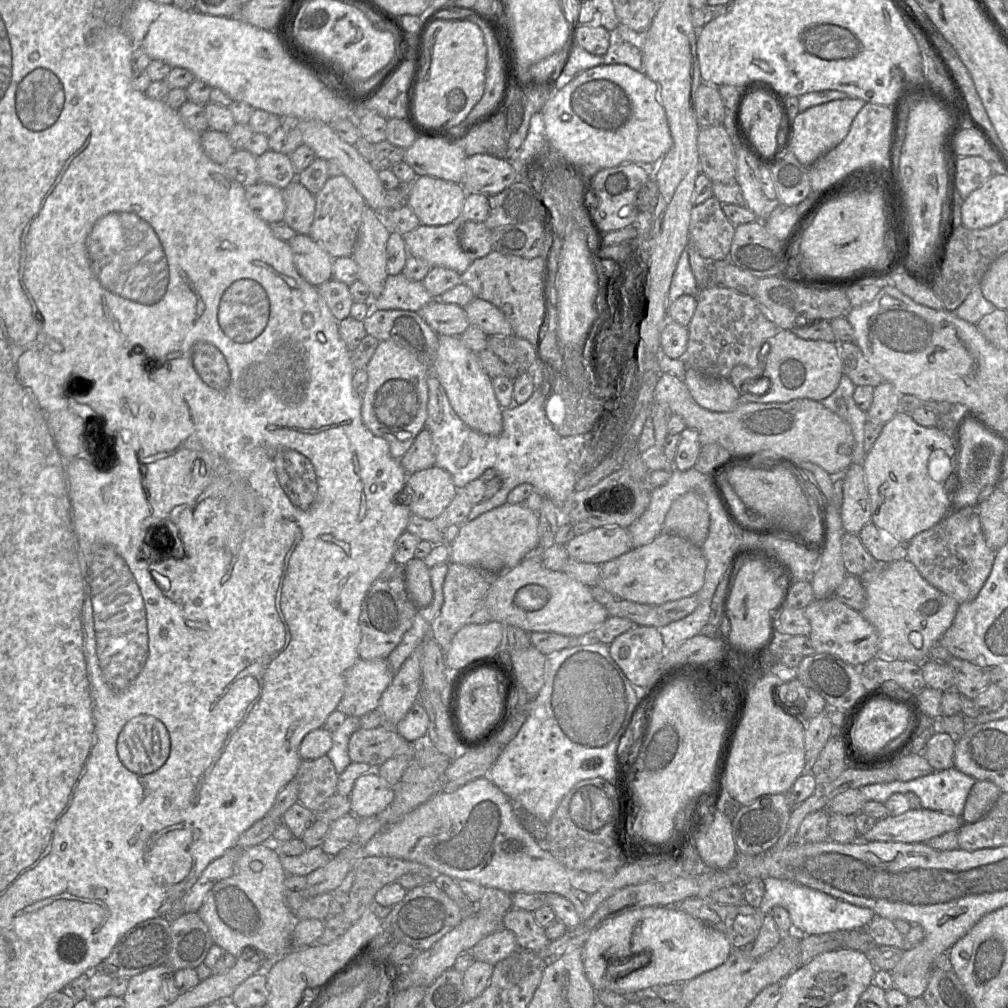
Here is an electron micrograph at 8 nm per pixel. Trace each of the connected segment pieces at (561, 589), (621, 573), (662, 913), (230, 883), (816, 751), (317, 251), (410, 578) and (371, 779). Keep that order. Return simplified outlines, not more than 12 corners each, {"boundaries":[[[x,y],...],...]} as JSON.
{"boundaries":[[[543,498],[539,543],[488,590],[492,621],[589,636],[609,618],[590,587],[545,568],[558,507]],[[660,533],[600,566],[621,600],[661,605],[695,595],[699,546]],[[674,907],[604,922],[582,948],[595,989],[685,983],[733,950]],[[274,844],[243,850],[197,911],[213,942],[268,965],[293,949]],[[827,712],[805,722],[805,754],[815,762],[835,729]],[[309,235],[287,241],[300,276],[318,287],[333,258]],[[423,560],[405,564],[406,588],[418,609],[433,599]],[[373,770],[348,797],[361,819],[383,812],[395,791]]]}

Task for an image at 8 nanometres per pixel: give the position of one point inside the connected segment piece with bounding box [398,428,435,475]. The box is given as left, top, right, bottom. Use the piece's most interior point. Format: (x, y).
(420, 456)

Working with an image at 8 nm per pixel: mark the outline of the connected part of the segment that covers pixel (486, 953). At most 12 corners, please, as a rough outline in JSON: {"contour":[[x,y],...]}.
{"contour":[[499,929],[471,952],[475,961],[493,966],[519,948],[516,936]]}

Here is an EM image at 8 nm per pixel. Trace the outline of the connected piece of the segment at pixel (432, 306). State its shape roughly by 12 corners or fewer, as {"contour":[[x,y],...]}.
{"contour":[[434,299],[417,311],[438,335],[469,326],[464,308]]}

